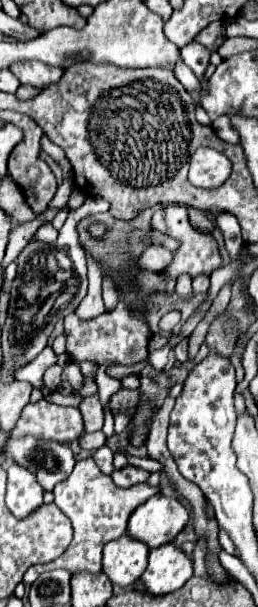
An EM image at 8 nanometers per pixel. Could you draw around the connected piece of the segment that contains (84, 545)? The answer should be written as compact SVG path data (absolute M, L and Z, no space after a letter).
M93 458L87 460L79 460L71 472L71 476L67 480L63 480L61 484L57 484L57 488L53 490L55 494L55 504L57 508L71 520L73 524L73 540L69 544L69 548L53 562L49 564L35 564L25 572L23 582L25 584L33 584L39 574L43 574L45 570L55 570L55 568L65 568L67 572L75 574L81 570L87 572L101 572L101 552L103 546L107 542L111 542L113 538L119 538L125 534L127 530L127 520L133 514L133 510L143 504L149 496L159 494L159 486L149 486L149 484L137 484L135 488L127 488L121 490L113 484L111 476L103 474L97 464L93 462Z

